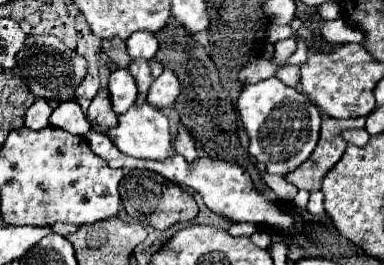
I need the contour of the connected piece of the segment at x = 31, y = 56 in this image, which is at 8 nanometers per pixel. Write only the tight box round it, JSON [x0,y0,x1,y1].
[18,36,86,100]

